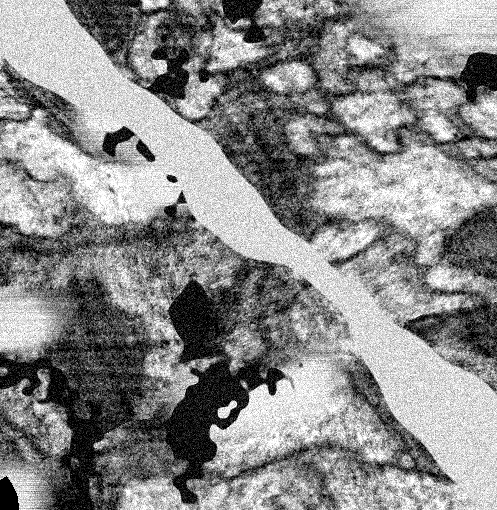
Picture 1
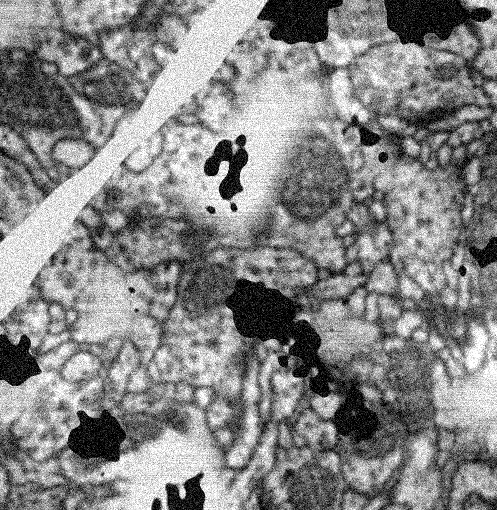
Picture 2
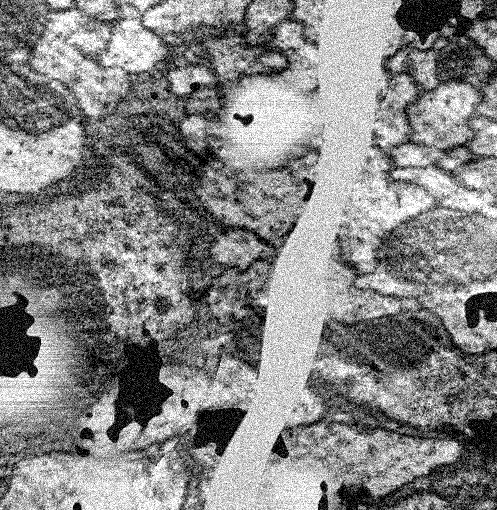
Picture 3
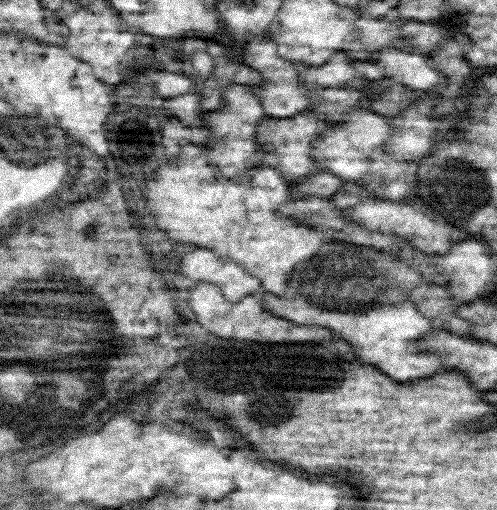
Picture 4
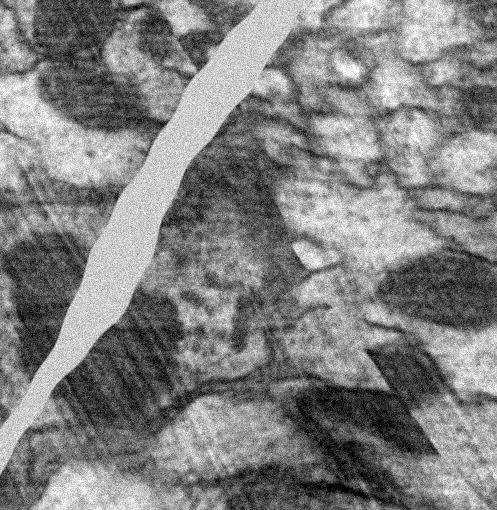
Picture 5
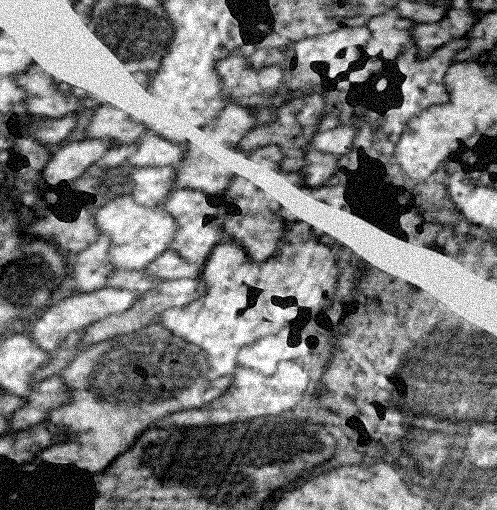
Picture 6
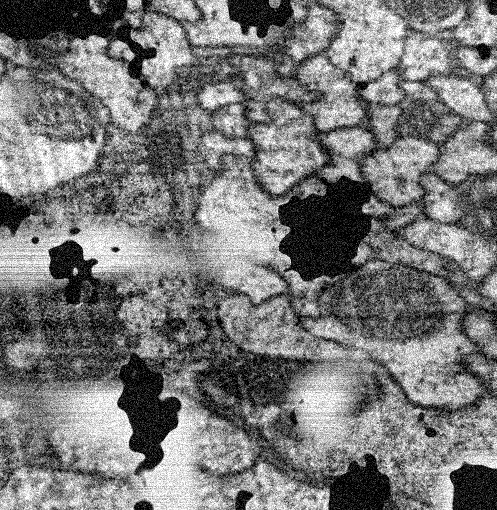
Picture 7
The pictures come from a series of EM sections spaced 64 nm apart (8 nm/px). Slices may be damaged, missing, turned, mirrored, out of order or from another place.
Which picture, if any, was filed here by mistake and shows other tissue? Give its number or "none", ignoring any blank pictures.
2

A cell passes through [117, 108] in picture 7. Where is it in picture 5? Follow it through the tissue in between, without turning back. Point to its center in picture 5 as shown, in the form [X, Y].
[136, 47]

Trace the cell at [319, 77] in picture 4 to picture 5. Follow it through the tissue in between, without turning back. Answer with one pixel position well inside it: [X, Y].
[444, 72]

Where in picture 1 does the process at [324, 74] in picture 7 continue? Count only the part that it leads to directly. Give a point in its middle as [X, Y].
[414, 57]

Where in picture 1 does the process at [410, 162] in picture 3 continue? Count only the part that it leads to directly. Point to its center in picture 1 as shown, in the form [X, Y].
[475, 148]

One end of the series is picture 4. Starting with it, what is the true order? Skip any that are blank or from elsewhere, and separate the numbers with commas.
4, 6, 7, 3, 5, 1

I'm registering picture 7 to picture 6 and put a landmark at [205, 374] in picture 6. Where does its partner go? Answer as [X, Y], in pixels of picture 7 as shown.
[315, 308]

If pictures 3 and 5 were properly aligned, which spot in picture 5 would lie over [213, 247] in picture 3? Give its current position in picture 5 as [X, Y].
[293, 290]

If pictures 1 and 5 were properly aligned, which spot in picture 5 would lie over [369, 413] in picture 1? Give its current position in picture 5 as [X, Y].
[321, 437]

